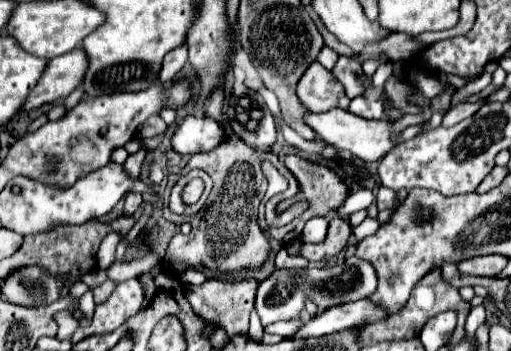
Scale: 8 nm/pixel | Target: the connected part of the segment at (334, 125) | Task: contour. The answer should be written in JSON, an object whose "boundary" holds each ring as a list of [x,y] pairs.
{"boundary":[[[330,109],[326,113],[306,113],[304,121],[318,133],[320,139],[324,139],[326,143],[332,143],[336,149],[340,151],[350,151],[354,157],[362,159],[364,163],[372,163],[372,161],[382,161],[398,143],[396,137],[414,123],[422,123],[426,119],[430,119],[430,109],[424,109],[424,113],[420,115],[404,115],[398,121],[388,121],[388,119],[380,119],[380,121],[368,121],[362,119],[346,109]]]}

